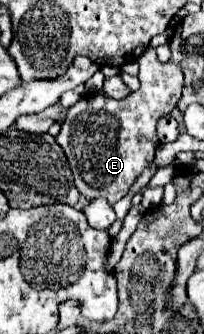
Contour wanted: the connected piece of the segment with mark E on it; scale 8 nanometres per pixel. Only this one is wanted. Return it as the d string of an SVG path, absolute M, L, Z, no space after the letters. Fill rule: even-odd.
M151 46L137 62L141 66L139 74L145 74L145 78L139 78L141 88L137 92L131 92L123 100L113 100L105 94L81 98L69 108L61 132L55 138L67 156L75 186L87 202L105 198L113 206L129 192L137 176L153 162L159 144L155 130L159 118L169 116L181 98L183 72L179 70L177 74L177 64L171 60L159 62Z

